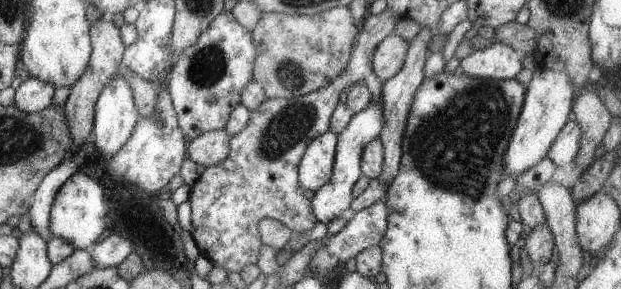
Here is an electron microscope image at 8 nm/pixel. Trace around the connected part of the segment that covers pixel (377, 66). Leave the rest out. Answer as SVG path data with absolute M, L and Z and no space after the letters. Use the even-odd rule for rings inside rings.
M389 34L383 38L375 47L371 58L371 72L375 74L376 80L384 83L397 74L403 66L407 50L408 42L401 37Z

